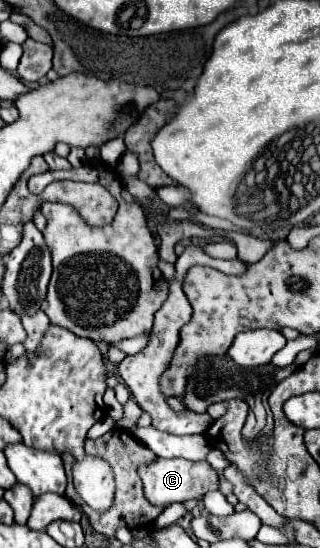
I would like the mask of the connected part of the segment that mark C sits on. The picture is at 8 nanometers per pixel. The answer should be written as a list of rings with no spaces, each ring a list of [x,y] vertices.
[[[155,457],[151,463],[145,463],[139,467],[139,477],[143,481],[145,497],[153,505],[167,507],[171,503],[185,503],[189,499],[201,499],[207,491],[219,489],[219,475],[209,463],[193,463],[187,459],[161,459]]]

